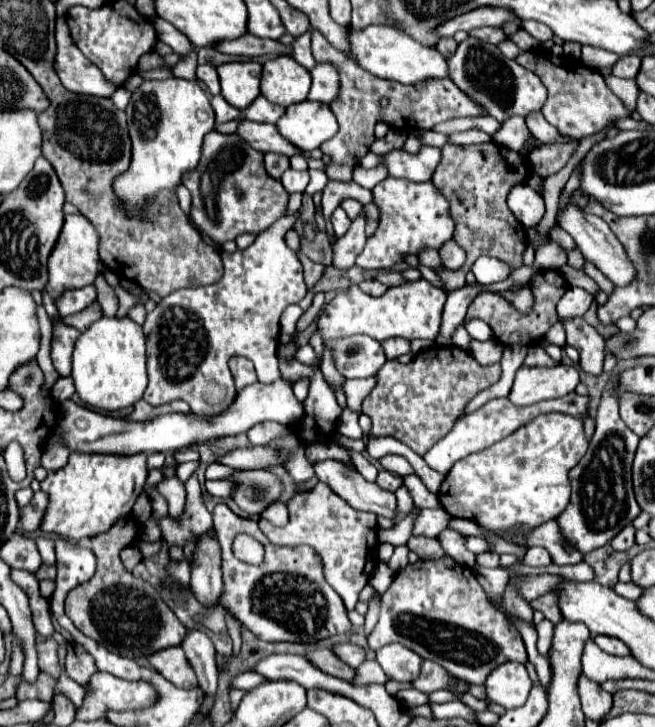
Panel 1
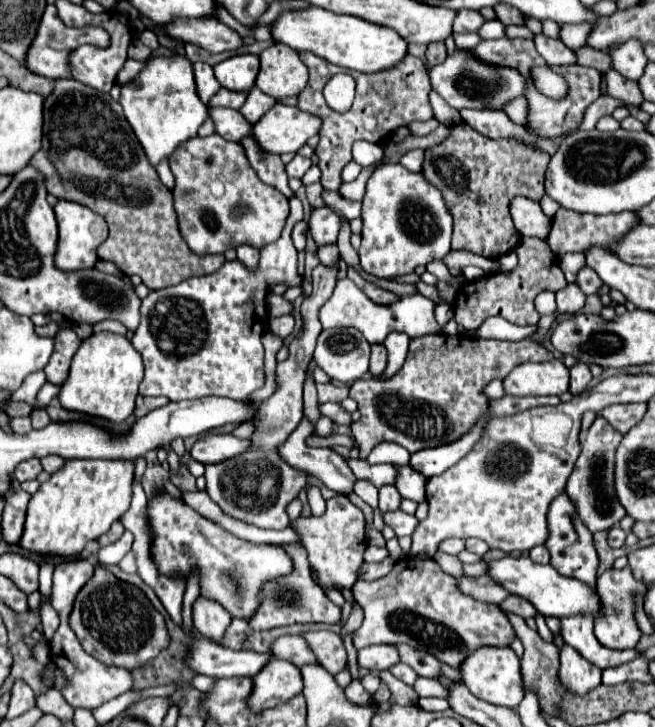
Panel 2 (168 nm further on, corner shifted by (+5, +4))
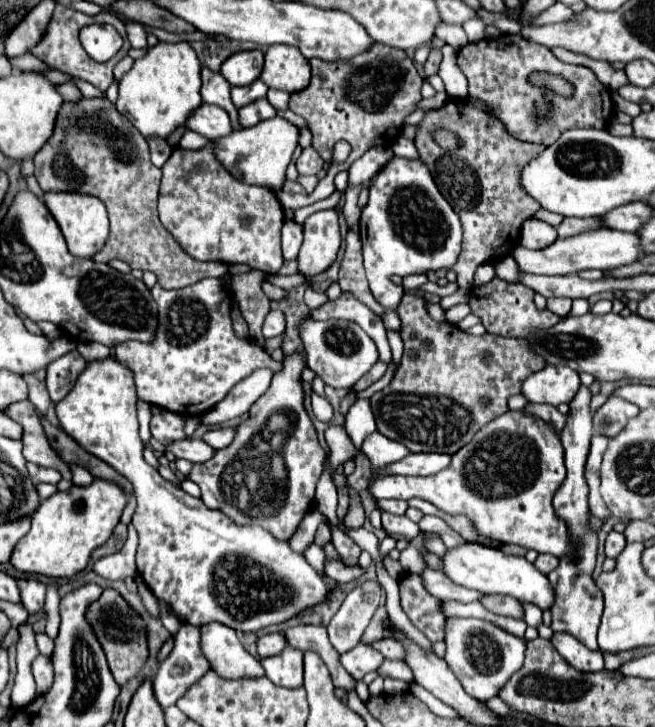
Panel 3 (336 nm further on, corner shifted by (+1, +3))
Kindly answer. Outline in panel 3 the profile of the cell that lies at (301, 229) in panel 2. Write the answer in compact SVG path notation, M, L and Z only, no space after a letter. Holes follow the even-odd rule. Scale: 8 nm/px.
M286 221L282 227L282 253L284 259L296 259L298 251L302 247L304 241L304 233L302 233L302 225L296 221Z

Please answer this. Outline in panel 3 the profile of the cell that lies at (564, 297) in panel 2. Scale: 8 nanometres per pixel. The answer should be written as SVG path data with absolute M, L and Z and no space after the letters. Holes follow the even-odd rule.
M552 297L552 299L548 299L548 309L552 313L560 315L560 317L568 315L570 307L572 307L572 299L566 299L566 297Z

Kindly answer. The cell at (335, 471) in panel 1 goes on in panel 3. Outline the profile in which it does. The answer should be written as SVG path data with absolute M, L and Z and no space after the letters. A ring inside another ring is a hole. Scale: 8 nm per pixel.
M182 439L168 445L166 451L174 453L178 459L188 459L192 463L204 463L216 455L216 449L208 447L208 443L202 443L202 439Z

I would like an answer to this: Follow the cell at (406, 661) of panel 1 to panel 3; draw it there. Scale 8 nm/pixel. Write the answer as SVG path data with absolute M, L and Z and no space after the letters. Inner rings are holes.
M358 643L354 649L350 649L348 653L340 655L340 661L344 665L344 669L356 679L360 681L366 673L370 671L378 671L380 663L384 661L382 653L372 649L370 645L364 645L364 643Z

